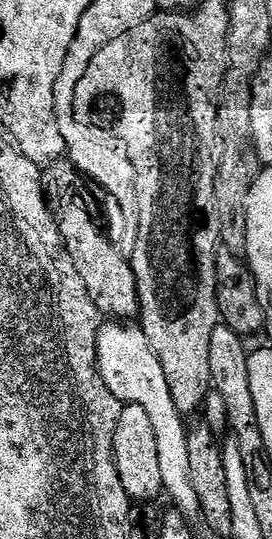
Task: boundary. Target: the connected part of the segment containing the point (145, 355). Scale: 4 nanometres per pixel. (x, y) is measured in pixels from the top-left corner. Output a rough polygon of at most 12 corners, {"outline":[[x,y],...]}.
{"outline":[[105,322],[96,364],[122,405],[154,425],[163,494],[188,517],[186,419],[136,325]]}

